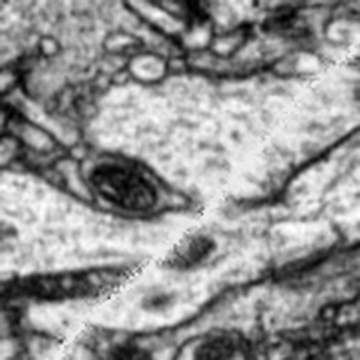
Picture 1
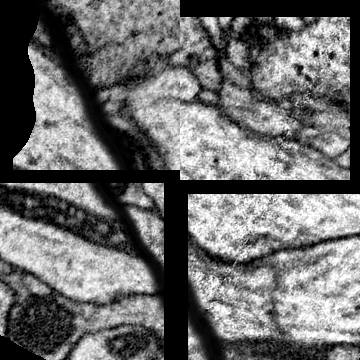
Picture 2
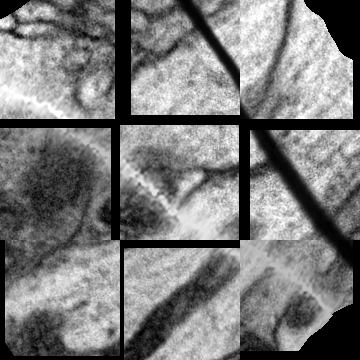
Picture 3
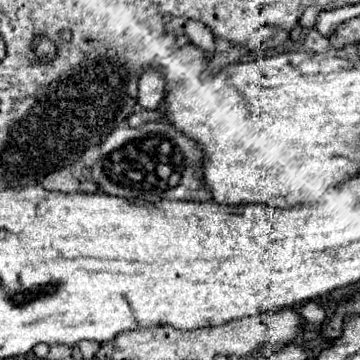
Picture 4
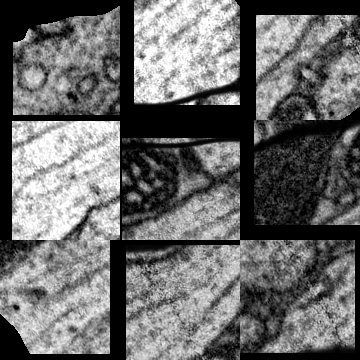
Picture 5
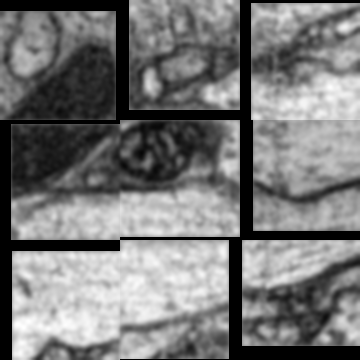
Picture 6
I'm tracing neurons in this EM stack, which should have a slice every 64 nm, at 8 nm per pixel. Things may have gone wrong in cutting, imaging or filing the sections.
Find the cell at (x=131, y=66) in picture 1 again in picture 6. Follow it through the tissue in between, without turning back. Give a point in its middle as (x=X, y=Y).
(x=153, y=89)

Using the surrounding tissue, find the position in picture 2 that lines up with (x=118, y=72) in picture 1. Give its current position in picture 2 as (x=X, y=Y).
(x=178, y=48)

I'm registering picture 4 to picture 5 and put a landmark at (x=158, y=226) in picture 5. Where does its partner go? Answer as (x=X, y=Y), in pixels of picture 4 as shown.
(x=146, y=208)

